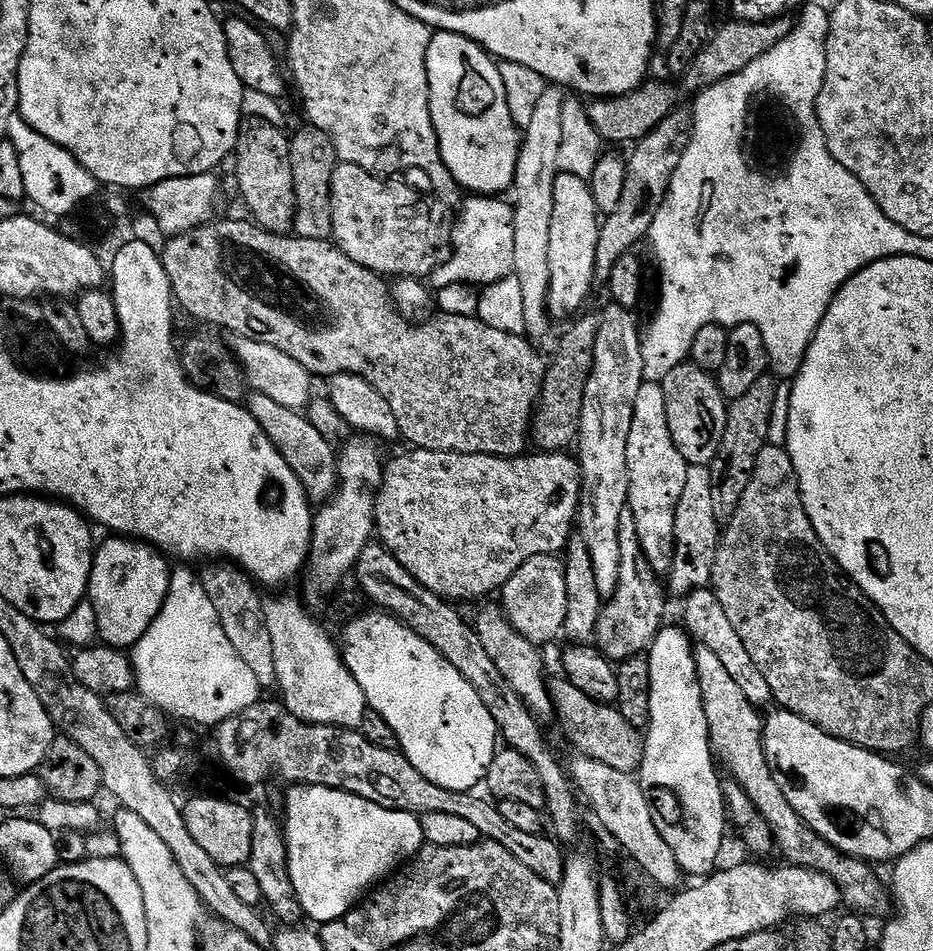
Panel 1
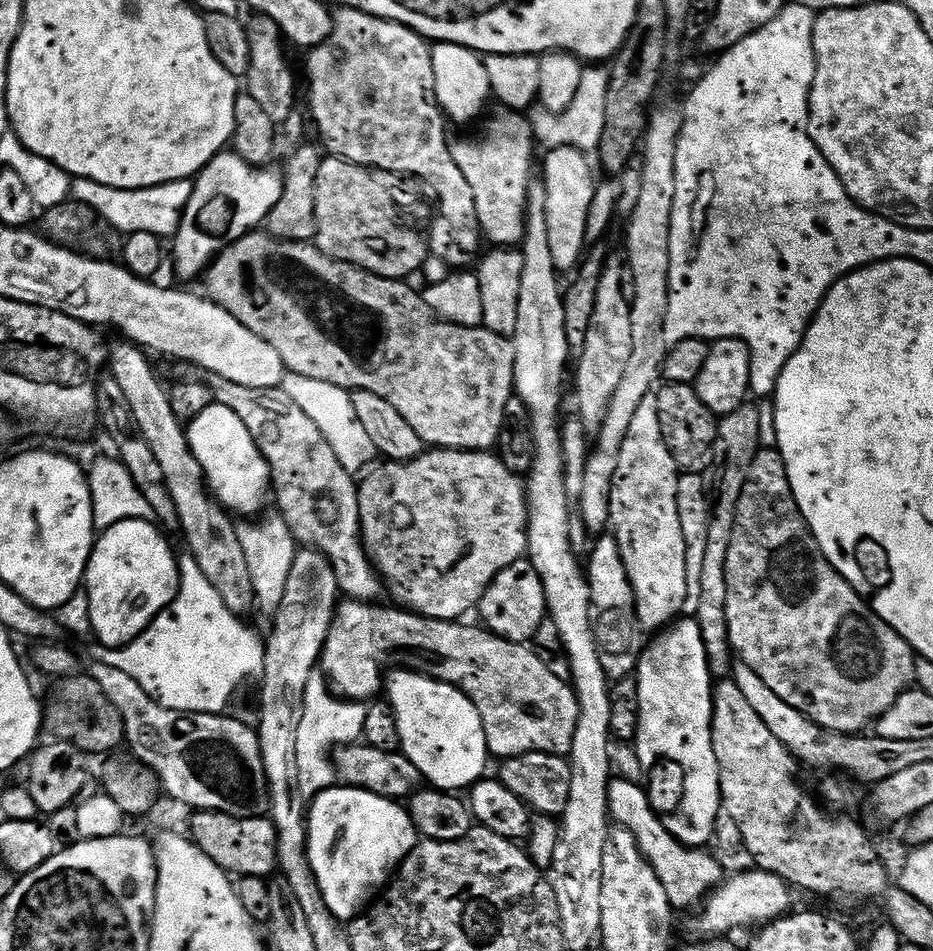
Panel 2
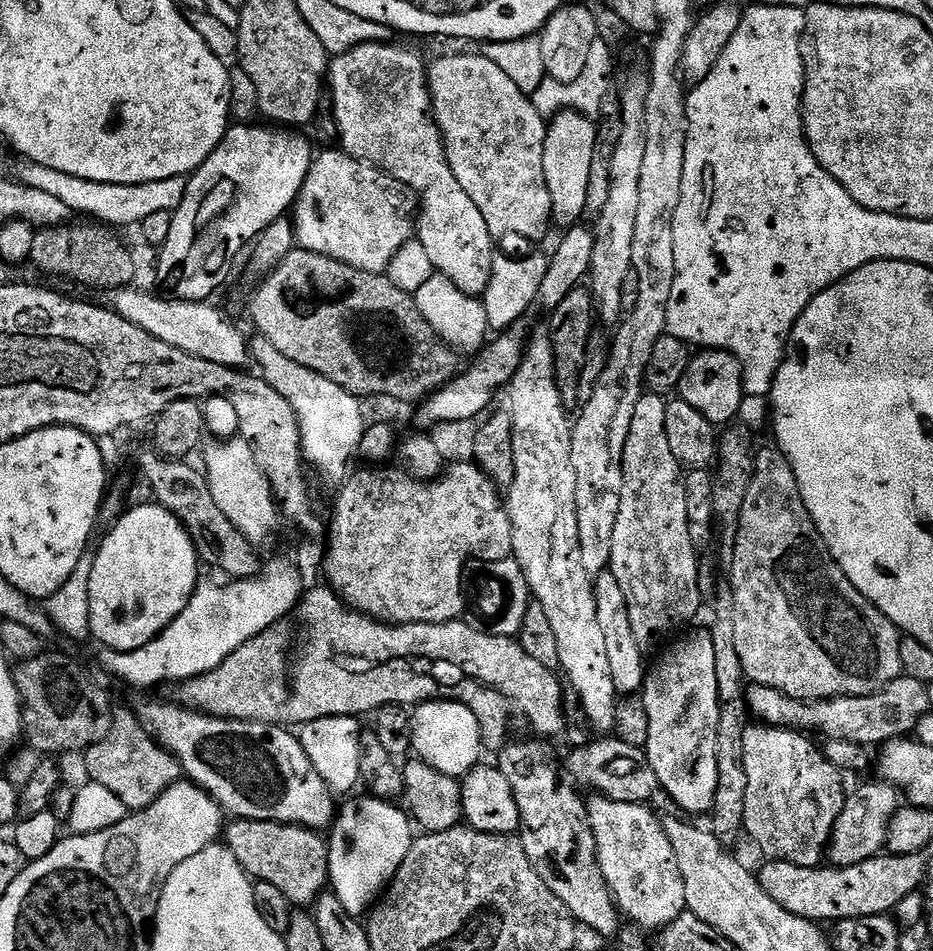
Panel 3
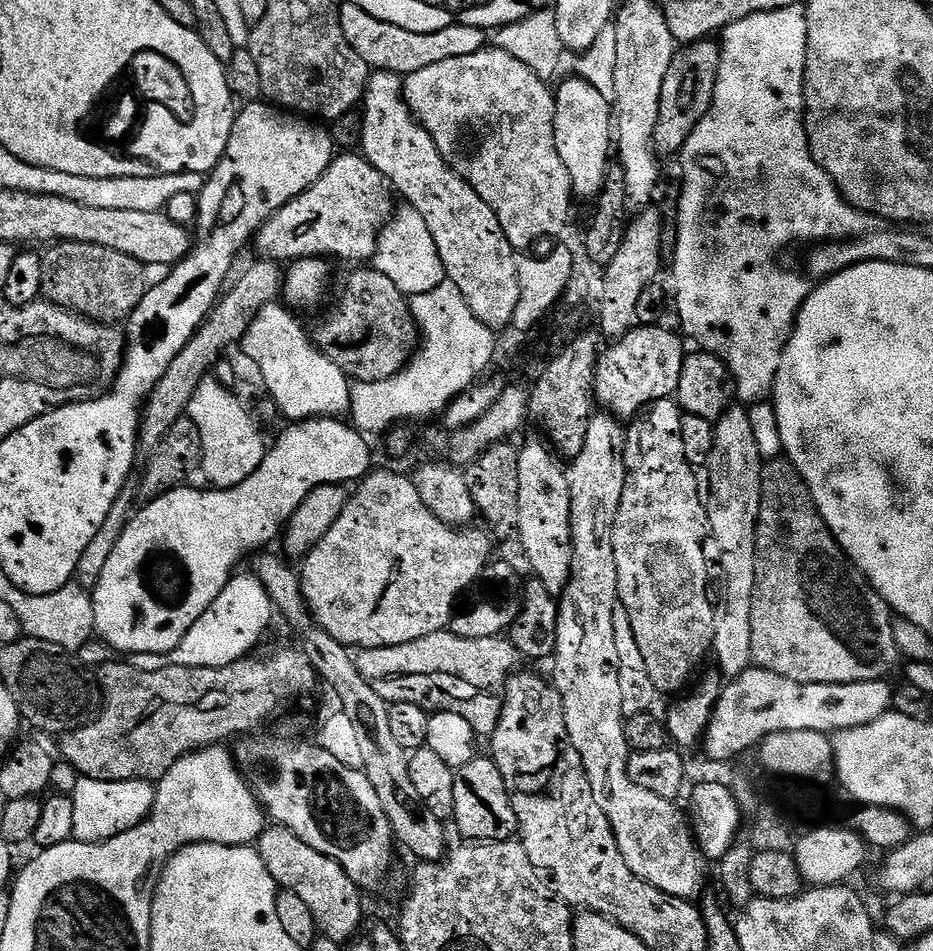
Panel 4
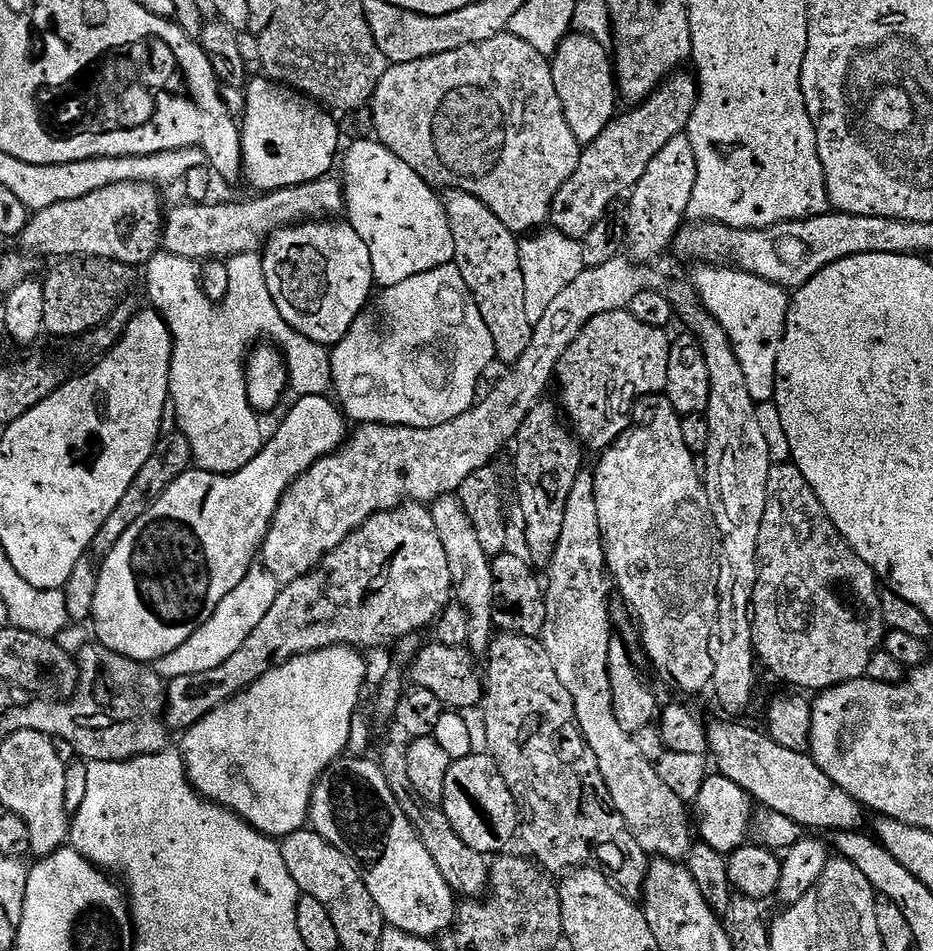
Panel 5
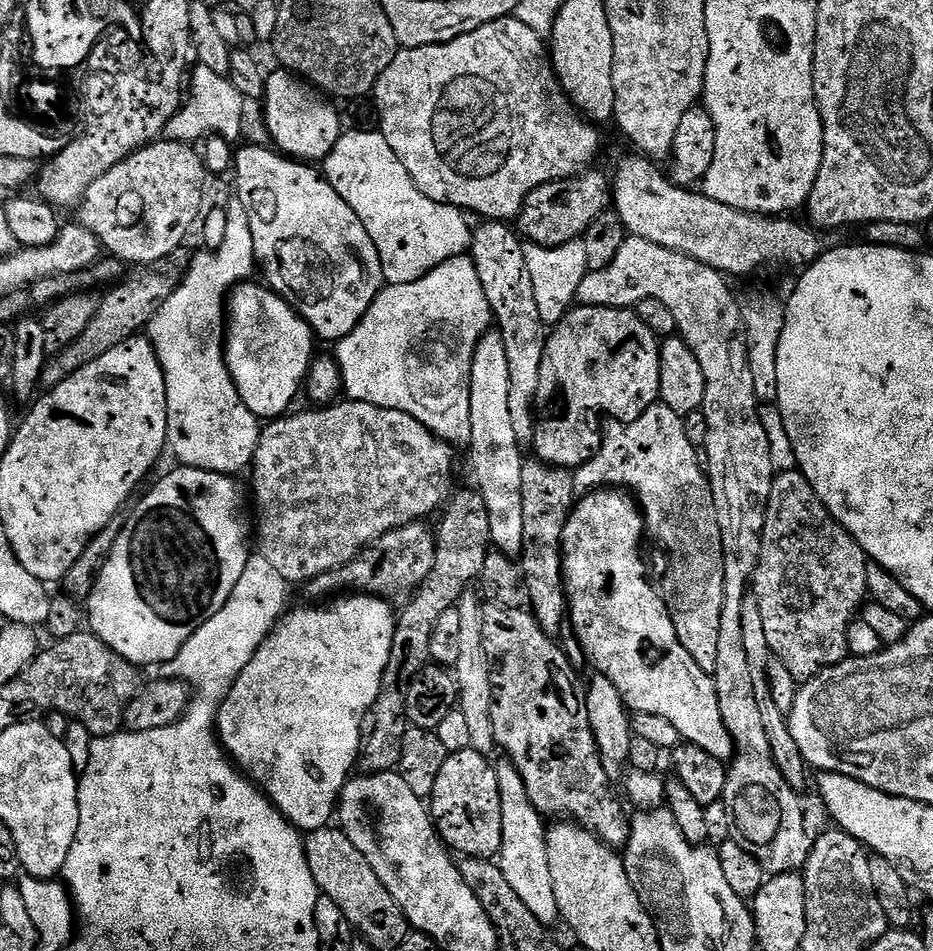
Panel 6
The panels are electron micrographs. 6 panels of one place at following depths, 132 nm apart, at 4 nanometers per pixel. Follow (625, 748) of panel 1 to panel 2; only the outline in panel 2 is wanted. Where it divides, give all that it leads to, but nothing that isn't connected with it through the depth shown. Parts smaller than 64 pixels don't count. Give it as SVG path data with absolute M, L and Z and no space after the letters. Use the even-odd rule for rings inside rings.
M345 599L337 607L336 619L332 621L332 629L326 638L322 657L323 675L331 691L337 696L357 702L371 701L381 695L389 669L399 666L401 669L422 672L434 680L461 688L470 698L470 702L474 702L482 718L488 751L493 757L521 756L527 752L545 752L567 757L571 753L580 714L576 689L569 681L558 678L558 674L554 674L554 670L550 670L550 666L542 662L535 647L503 640L501 636L496 636L483 626L471 628L470 625L464 624L468 622L428 620L400 606L376 607L380 606L350 599Z

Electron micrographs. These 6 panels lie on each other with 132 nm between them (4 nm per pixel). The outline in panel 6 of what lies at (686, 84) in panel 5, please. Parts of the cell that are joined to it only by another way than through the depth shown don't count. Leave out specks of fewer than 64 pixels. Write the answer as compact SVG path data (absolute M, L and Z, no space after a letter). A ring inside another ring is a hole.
M581 171L579 174L568 177L564 180L554 183L544 183L536 187L530 195L524 199L524 207L521 208L520 214L516 218L519 233L529 242L542 245L544 248L553 248L554 246L564 245L567 241L572 241L583 237L584 231L602 214L610 204L610 180L606 175L600 172Z

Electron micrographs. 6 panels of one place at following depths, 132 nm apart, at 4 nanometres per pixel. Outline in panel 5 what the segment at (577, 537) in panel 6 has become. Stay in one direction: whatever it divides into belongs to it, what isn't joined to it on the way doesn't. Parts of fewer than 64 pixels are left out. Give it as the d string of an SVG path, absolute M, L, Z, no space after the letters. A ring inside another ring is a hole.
M728 720L709 723L706 731L708 752L720 763L719 775L734 782L753 801L798 822L806 830L820 828L830 832L841 831L845 827L842 820L842 806L846 803L844 792L813 762L811 755L778 746L763 731L743 728Z

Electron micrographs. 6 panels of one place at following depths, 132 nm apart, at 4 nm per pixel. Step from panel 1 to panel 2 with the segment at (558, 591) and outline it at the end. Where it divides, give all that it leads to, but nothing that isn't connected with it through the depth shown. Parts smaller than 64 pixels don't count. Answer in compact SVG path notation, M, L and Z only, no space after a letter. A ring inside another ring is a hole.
M525 558L514 562L506 570L502 570L490 582L486 594L480 600L478 613L483 627L503 640L515 644L528 644L535 641L538 628L548 616L548 602L546 590L538 570L534 570L532 561Z

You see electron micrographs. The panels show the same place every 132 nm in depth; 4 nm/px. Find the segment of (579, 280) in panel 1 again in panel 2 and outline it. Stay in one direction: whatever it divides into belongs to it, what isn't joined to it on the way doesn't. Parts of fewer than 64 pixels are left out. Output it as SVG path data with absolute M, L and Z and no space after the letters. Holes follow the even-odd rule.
M554 148L545 156L548 157L544 160L542 183L546 190L546 234L550 234L550 254L554 254L557 273L572 274L586 255L589 243L586 218L590 214L590 202L594 202L598 180L592 177L592 164L588 161L591 159L576 148Z

